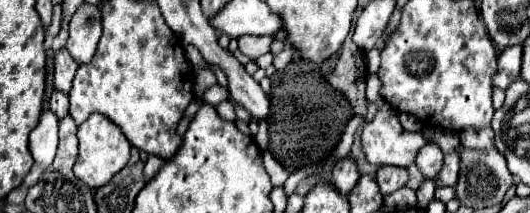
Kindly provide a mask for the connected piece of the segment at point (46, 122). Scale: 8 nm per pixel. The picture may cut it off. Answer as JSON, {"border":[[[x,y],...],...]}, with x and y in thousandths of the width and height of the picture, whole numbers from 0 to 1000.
{"border":[[[96,512],[81,521],[74,587],[58,615],[55,634],[55,700],[62,728],[62,784],[51,812],[51,831],[40,859],[40,887],[51,897],[55,878],[62,878],[74,831],[81,822],[81,803],[92,784],[92,765],[100,765],[104,746],[104,709],[108,709],[108,549],[100,540]]]}

